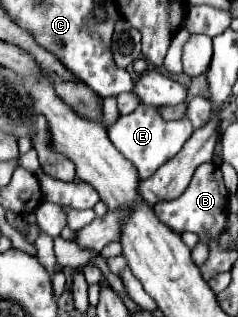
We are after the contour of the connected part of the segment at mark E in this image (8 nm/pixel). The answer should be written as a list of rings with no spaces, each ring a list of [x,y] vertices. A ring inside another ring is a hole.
[[[139,104],[135,108],[135,112],[121,116],[111,128],[107,131],[108,137],[119,150],[119,152],[128,160],[132,161],[133,166],[137,168],[139,180],[149,178],[159,166],[163,166],[167,160],[171,160],[173,156],[179,154],[179,150],[183,148],[183,144],[187,142],[187,138],[193,134],[193,126],[191,122],[179,120],[179,122],[167,122],[159,116],[155,106],[147,106],[147,104]]]

